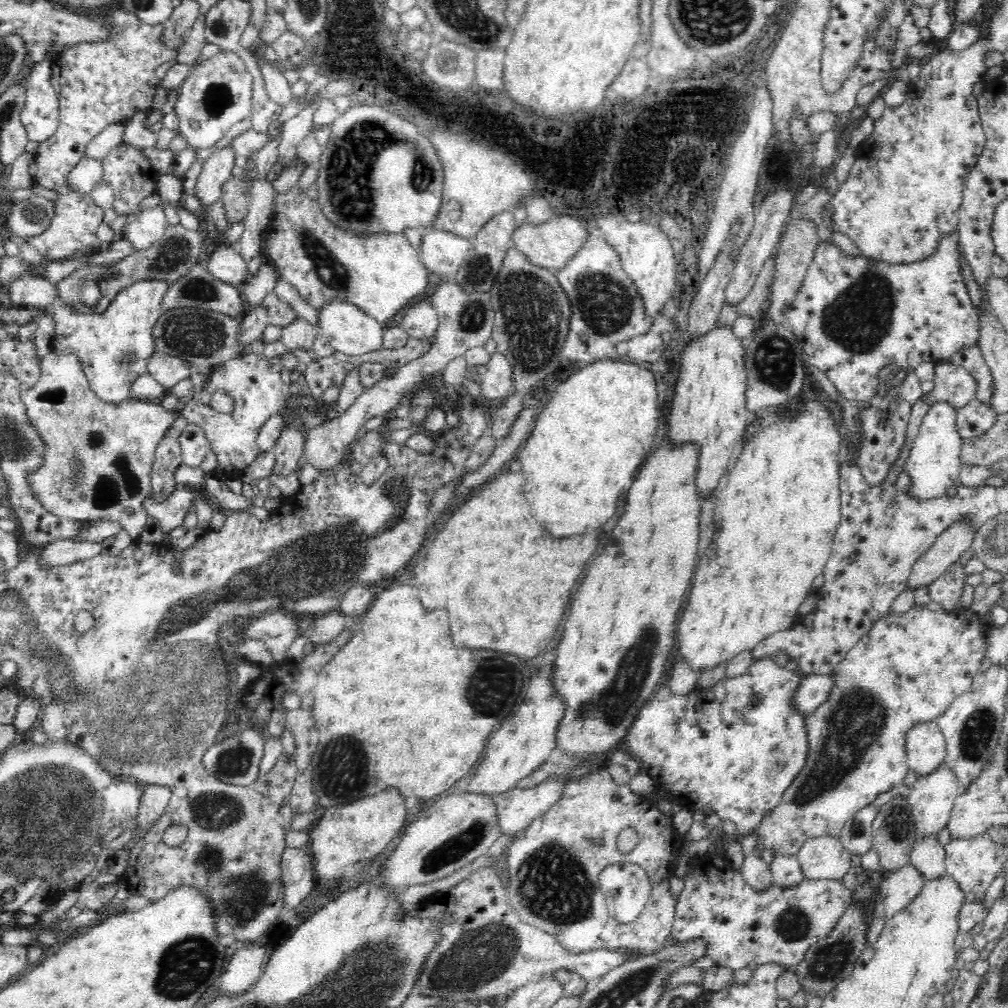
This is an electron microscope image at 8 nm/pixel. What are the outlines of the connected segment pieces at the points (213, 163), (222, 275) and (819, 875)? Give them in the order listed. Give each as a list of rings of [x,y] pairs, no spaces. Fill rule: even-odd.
[[[227,146],[216,149],[204,162],[196,182],[197,200],[204,210],[218,202],[221,197],[221,186],[232,176],[236,157],[232,148]]]
[[[230,244],[221,245],[211,252],[204,267],[216,280],[230,286],[239,286],[248,279],[247,264],[237,247]]]
[[[836,836],[808,839],[797,850],[801,871],[806,879],[841,881],[857,861]]]

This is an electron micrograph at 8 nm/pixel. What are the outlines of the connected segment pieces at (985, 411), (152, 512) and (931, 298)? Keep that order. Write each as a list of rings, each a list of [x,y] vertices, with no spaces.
[[[972,400],[968,406],[955,412],[956,430],[962,438],[982,434],[993,425],[996,412],[987,404]]]
[[[183,486],[174,487],[172,492],[162,500],[156,499],[151,490],[146,495],[143,509],[148,516],[158,519],[159,524],[162,524],[162,542],[168,543],[170,541],[170,532],[183,526],[183,520],[190,512],[196,496],[198,496],[198,493],[194,493]]]
[[[957,232],[950,233],[940,240],[936,254],[932,254],[932,256],[928,256],[928,258],[924,258],[924,260],[912,262],[910,264],[876,262],[871,258],[845,254],[834,243],[827,244],[825,242],[820,242],[808,265],[802,286],[800,286],[800,290],[798,290],[794,302],[792,302],[787,310],[787,324],[796,337],[798,337],[802,345],[804,362],[824,372],[826,377],[834,384],[836,390],[847,400],[866,402],[876,396],[875,388],[877,384],[880,383],[880,381],[878,381],[878,372],[880,372],[882,368],[900,369],[908,372],[910,368],[914,370],[921,362],[926,361],[933,363],[940,359],[949,360],[954,353],[977,346],[979,339],[979,318],[976,307],[974,303],[972,303],[970,295],[968,295],[968,285],[966,285],[964,275],[962,275],[962,265],[960,265],[962,264],[962,254],[960,237]]]

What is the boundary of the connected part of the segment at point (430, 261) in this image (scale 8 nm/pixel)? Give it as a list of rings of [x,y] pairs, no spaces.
[[[430,228],[422,231],[419,259],[429,273],[454,278],[471,248],[470,239]]]

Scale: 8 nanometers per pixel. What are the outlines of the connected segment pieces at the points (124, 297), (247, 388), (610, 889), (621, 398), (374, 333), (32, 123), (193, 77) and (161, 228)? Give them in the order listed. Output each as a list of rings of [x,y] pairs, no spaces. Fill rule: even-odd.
[[[136,279],[112,296],[103,311],[82,313],[76,307],[60,302],[54,304],[50,309],[55,327],[53,350],[58,353],[74,353],[80,356],[80,359],[83,360],[84,373],[88,377],[89,387],[101,401],[118,404],[130,397],[129,390],[132,381],[140,373],[146,373],[148,358],[155,350],[153,328],[161,315],[159,313],[160,301],[170,285],[168,279]]]
[[[250,352],[222,362],[217,372],[208,377],[202,390],[195,391],[192,398],[187,400],[182,414],[188,419],[188,424],[200,425],[206,431],[206,438],[218,460],[214,471],[218,478],[242,476],[244,468],[261,453],[256,442],[257,430],[272,415],[284,411],[285,400],[289,396],[288,387],[282,366],[272,364],[262,353]],[[219,389],[234,400],[234,408],[230,414],[220,414],[210,405],[213,392]]]
[[[614,863],[599,876],[609,915],[621,923],[639,917],[650,897],[652,885],[646,871],[634,863]]]
[[[596,362],[574,372],[566,382],[560,382],[538,414],[530,438],[518,450],[522,470],[526,472],[526,498],[534,518],[554,536],[580,534],[586,528],[602,526],[614,512],[618,498],[632,484],[634,470],[640,466],[652,448],[658,424],[658,392],[654,376],[636,366],[622,362]]]
[[[333,298],[322,303],[318,308],[319,332],[336,351],[348,356],[360,356],[368,351],[382,348],[383,327],[372,315],[366,314],[360,307],[346,301]]]
[[[51,61],[34,64],[28,80],[27,106],[21,120],[27,138],[40,144],[56,132],[59,124],[59,99],[52,88]]]
[[[221,49],[214,56],[194,64],[190,75],[178,88],[180,97],[175,108],[178,110],[180,133],[192,151],[211,148],[234,124],[251,116],[254,78],[246,66],[247,60],[237,52]]]
[[[162,204],[142,210],[127,223],[123,228],[123,238],[132,245],[134,251],[150,248],[169,226]]]

